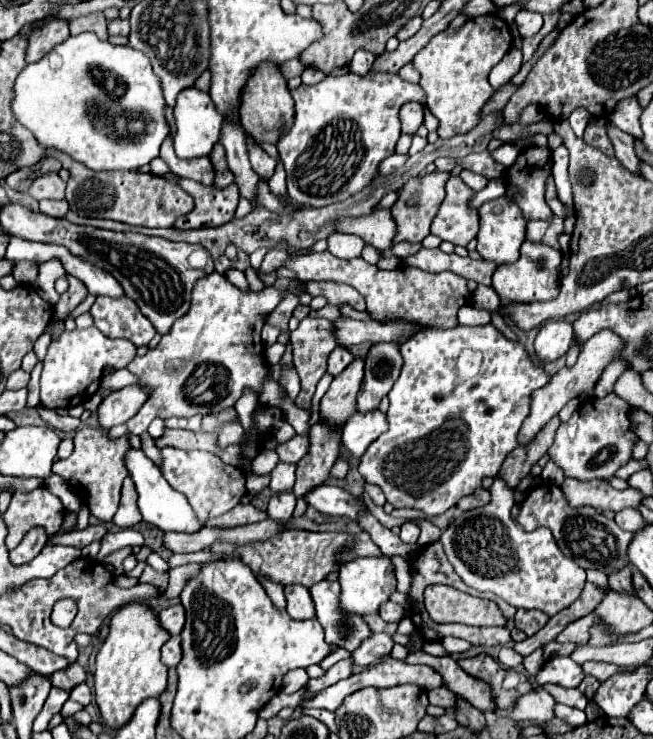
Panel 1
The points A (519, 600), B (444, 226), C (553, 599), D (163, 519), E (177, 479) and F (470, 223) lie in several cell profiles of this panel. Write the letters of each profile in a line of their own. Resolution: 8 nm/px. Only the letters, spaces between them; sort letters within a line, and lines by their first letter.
A C
B F
D
E

